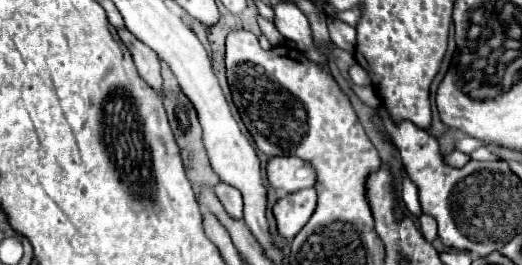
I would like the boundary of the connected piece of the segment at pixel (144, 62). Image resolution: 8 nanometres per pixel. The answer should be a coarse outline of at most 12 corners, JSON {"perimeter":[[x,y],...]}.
{"perimeter":[[119,30],[139,76],[163,94],[161,60],[131,32]]}

